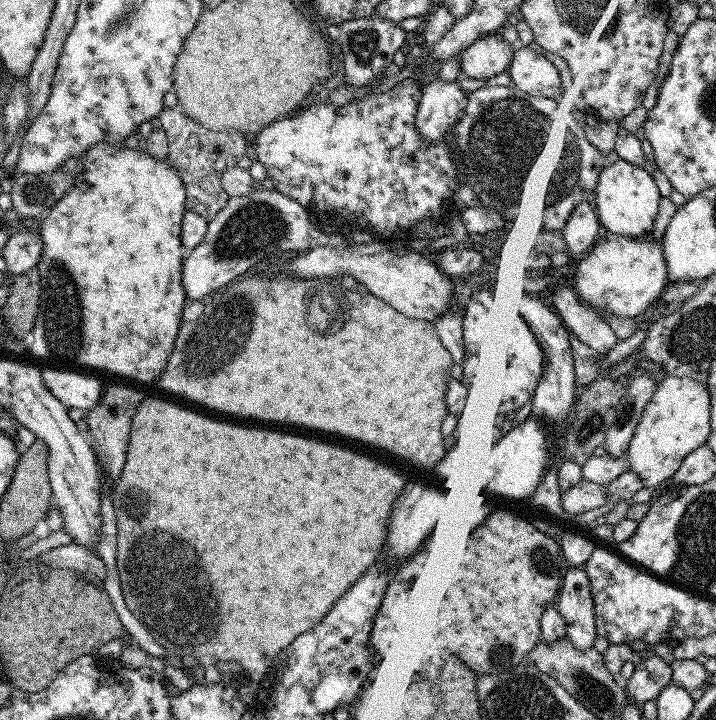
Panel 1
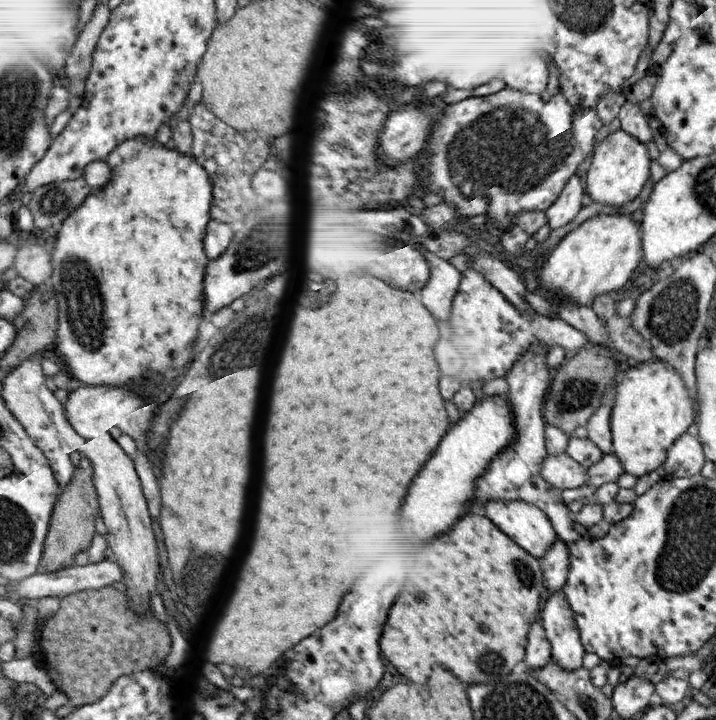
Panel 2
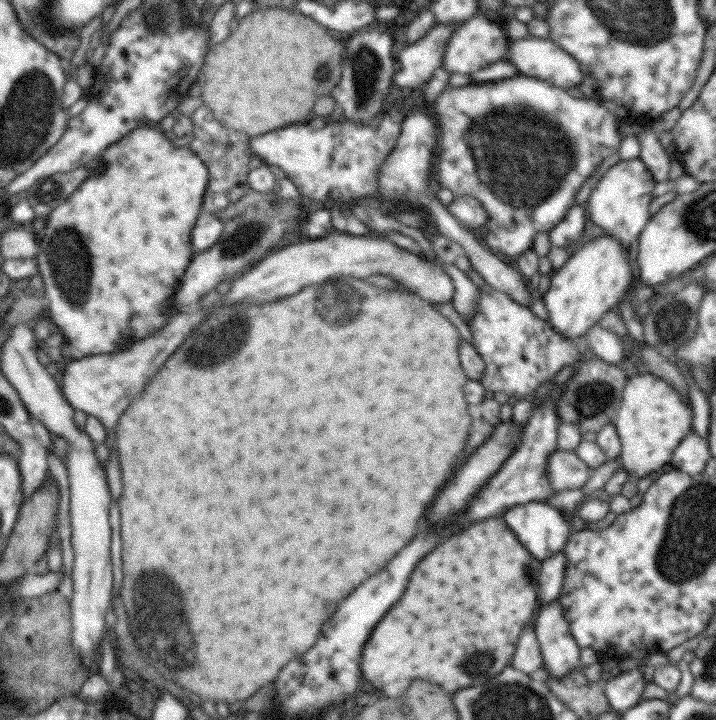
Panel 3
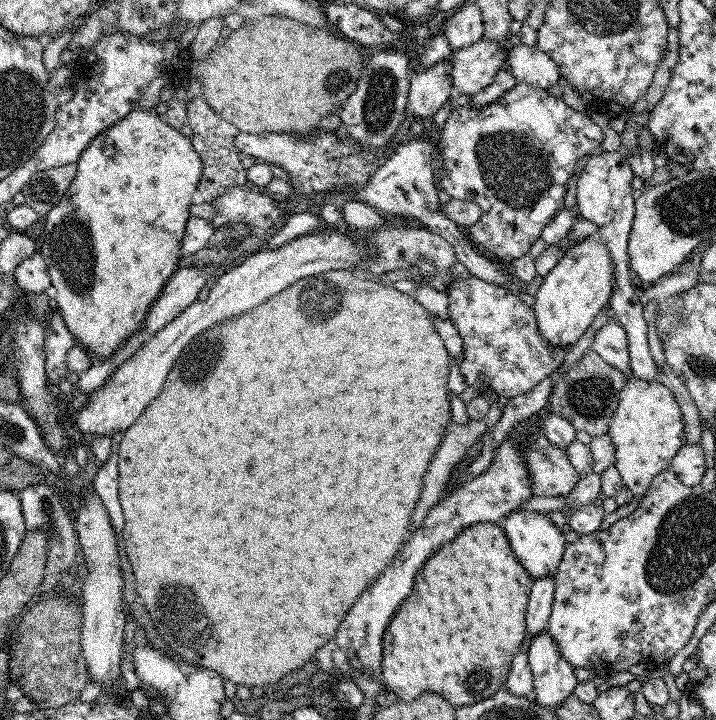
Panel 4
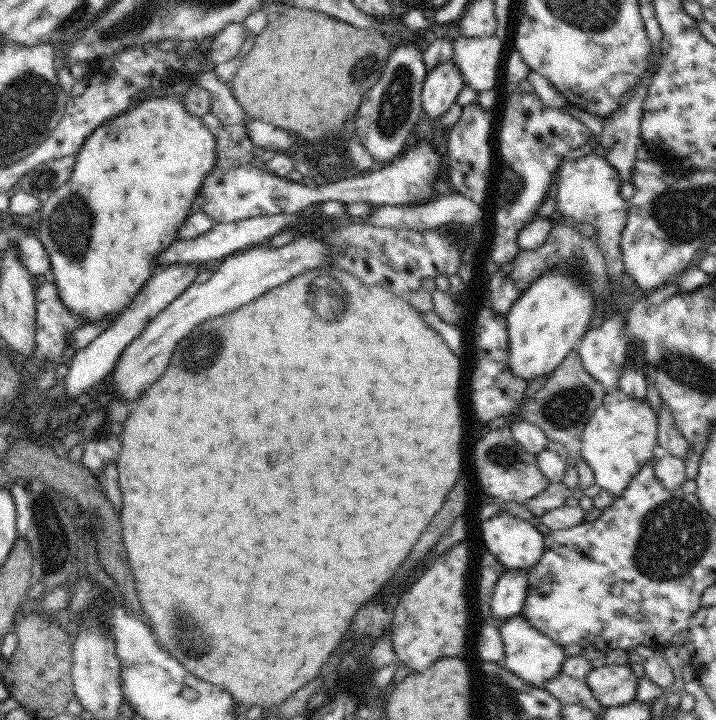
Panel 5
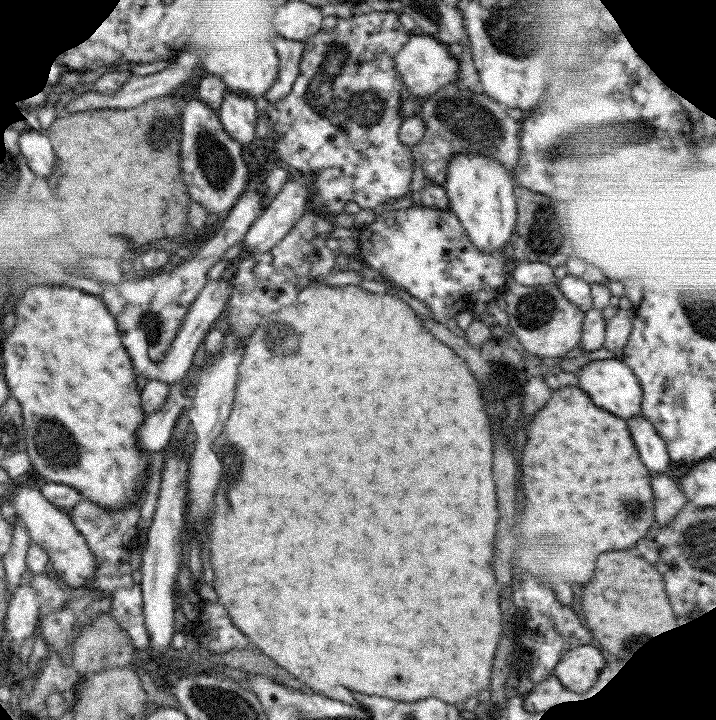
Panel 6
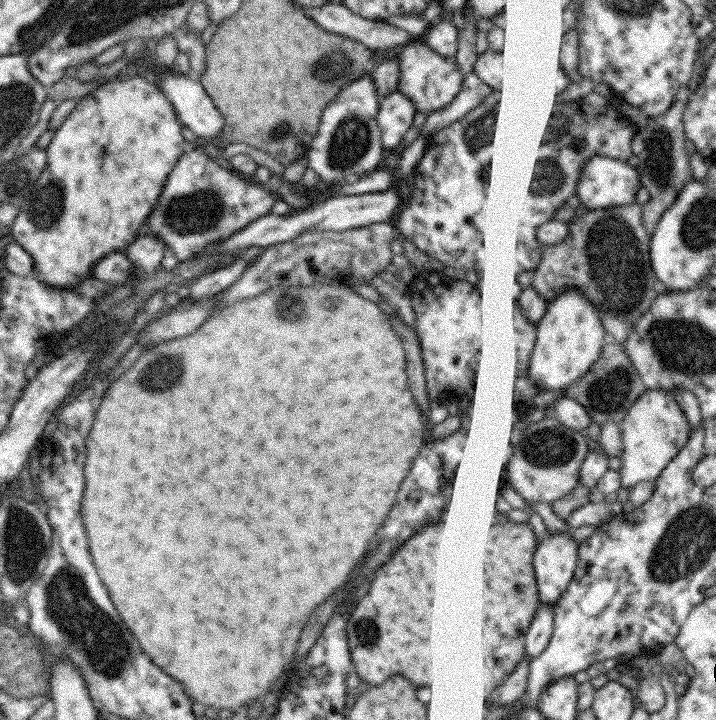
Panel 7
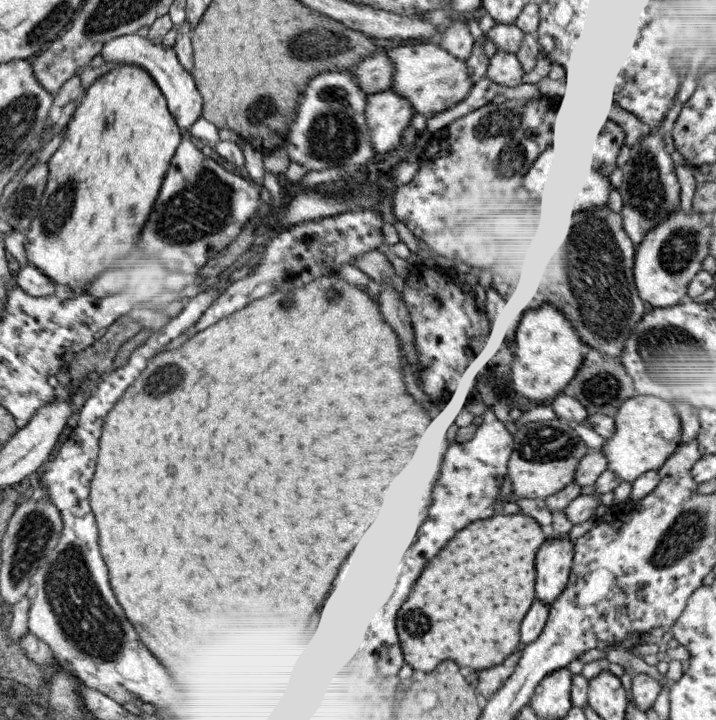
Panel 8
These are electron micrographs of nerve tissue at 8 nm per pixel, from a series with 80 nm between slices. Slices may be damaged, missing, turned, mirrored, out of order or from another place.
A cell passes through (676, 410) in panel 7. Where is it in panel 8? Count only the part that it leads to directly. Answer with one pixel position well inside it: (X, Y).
(648, 429)

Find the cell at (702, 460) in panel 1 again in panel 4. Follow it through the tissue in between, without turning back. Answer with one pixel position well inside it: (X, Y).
(688, 465)

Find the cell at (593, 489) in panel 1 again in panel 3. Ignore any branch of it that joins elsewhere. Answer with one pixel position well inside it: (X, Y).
(566, 471)

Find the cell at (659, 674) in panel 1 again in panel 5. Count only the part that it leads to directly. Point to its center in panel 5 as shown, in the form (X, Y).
(613, 684)

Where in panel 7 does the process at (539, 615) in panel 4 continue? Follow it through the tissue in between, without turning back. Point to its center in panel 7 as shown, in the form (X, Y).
(540, 631)

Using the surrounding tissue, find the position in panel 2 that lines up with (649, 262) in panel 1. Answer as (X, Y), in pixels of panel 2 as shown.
(634, 231)

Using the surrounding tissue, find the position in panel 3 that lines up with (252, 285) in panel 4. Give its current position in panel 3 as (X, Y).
(262, 290)

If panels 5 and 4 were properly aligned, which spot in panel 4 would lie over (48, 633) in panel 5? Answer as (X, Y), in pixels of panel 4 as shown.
(57, 625)

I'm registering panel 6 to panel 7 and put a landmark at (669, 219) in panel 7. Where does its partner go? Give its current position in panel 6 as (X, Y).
(484, 57)

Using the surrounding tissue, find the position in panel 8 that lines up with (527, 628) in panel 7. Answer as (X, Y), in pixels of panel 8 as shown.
(526, 612)

